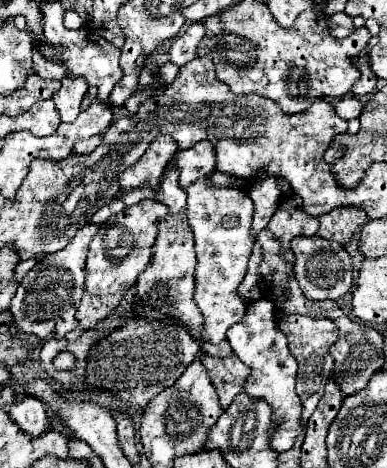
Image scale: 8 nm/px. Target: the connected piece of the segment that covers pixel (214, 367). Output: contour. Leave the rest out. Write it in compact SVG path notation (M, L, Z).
M235 354L227 358L203 356L201 362L207 368L213 386L217 388L221 408L225 410L233 402L233 398L243 390L243 384L251 370Z

